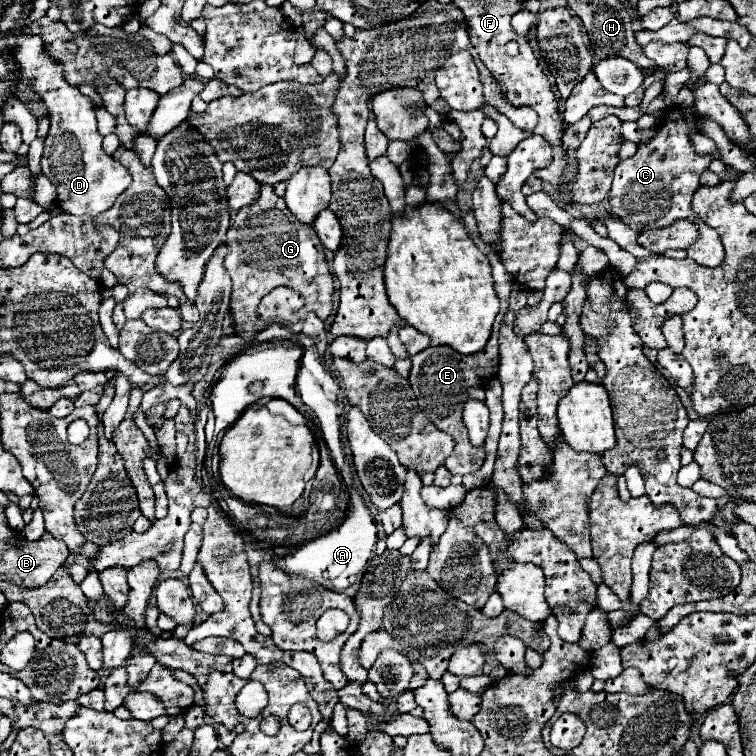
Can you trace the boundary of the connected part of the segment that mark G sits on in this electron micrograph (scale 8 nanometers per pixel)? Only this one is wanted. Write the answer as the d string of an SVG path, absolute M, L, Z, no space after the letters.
M263 184L259 200L239 210L231 224L231 230L227 232L225 244L229 248L225 268L229 270L233 280L231 316L235 320L235 334L253 338L259 332L259 300L277 286L289 286L305 296L307 312L315 312L323 322L331 316L335 284L325 260L325 248L315 230L307 224L301 224L291 214L285 200L279 198L271 186Z

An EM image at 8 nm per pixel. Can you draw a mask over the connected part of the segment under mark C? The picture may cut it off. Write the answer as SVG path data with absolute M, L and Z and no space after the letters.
M669 110L665 114L663 130L659 130L651 142L641 144L635 156L621 160L615 168L615 178L609 192L611 214L637 232L665 228L681 218L701 222L691 208L691 200L695 190L701 186L699 176L707 170L709 162L711 156L699 156L691 148L689 126L683 110Z

